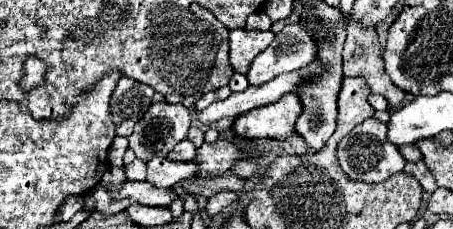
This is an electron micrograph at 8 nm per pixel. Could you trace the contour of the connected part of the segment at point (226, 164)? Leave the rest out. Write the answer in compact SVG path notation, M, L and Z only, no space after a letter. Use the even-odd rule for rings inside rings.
M217 139L213 145L203 143L197 153L197 161L201 163L199 175L221 175L229 171L235 159L247 155L255 155L255 153L243 153L231 139Z

